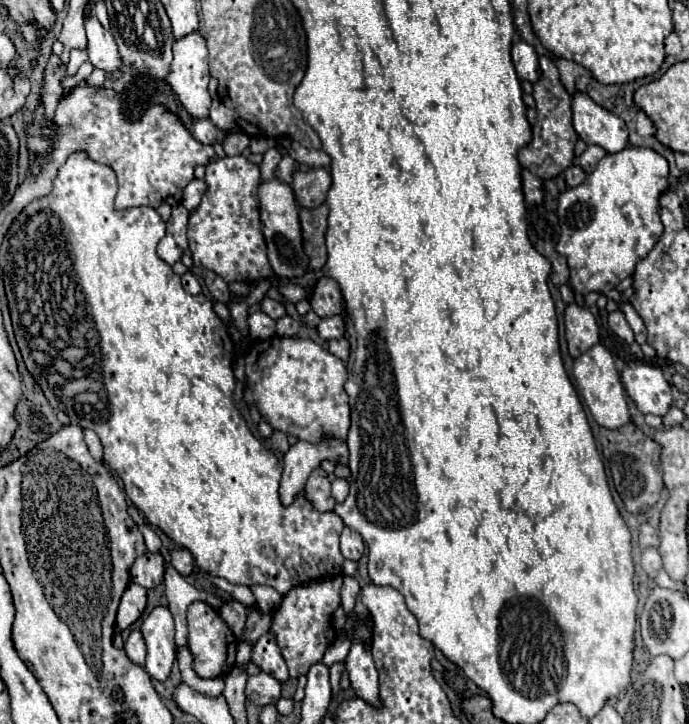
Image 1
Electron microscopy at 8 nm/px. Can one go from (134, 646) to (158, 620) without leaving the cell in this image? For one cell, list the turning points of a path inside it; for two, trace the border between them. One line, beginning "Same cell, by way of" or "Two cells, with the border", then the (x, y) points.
Two cells, with the border (140, 630), (143, 634), (143, 639), (146, 643), (147, 656), (144, 666)

